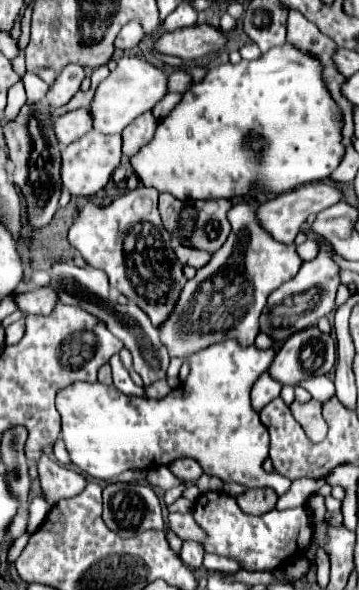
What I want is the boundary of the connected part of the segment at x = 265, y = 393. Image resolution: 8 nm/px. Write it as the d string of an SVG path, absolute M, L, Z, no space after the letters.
M261 374L261 378L257 378L257 382L253 384L251 390L251 402L255 410L261 410L265 404L269 404L273 398L277 398L281 392L281 382L273 382L273 378L269 378L269 374Z

